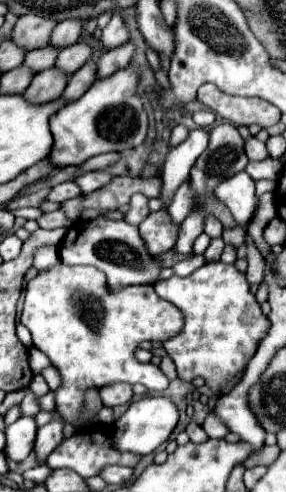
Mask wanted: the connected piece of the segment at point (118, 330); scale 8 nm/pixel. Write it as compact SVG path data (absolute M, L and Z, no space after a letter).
M58 264L50 270L38 272L38 276L28 282L24 296L24 312L20 316L20 322L30 330L34 346L52 360L52 366L56 366L62 376L62 386L56 390L56 410L66 418L66 422L74 422L78 418L80 408L84 404L84 392L88 388L100 390L116 382L128 382L128 384L140 382L150 392L166 390L170 380L162 374L162 370L156 364L138 362L134 358L134 350L144 340L164 342L164 338L170 338L176 332L180 332L184 324L180 310L176 310L176 306L168 304L166 300L160 300L150 284L128 286L118 292L110 292L106 284L106 276L100 270L92 266L66 266L66 264Z

